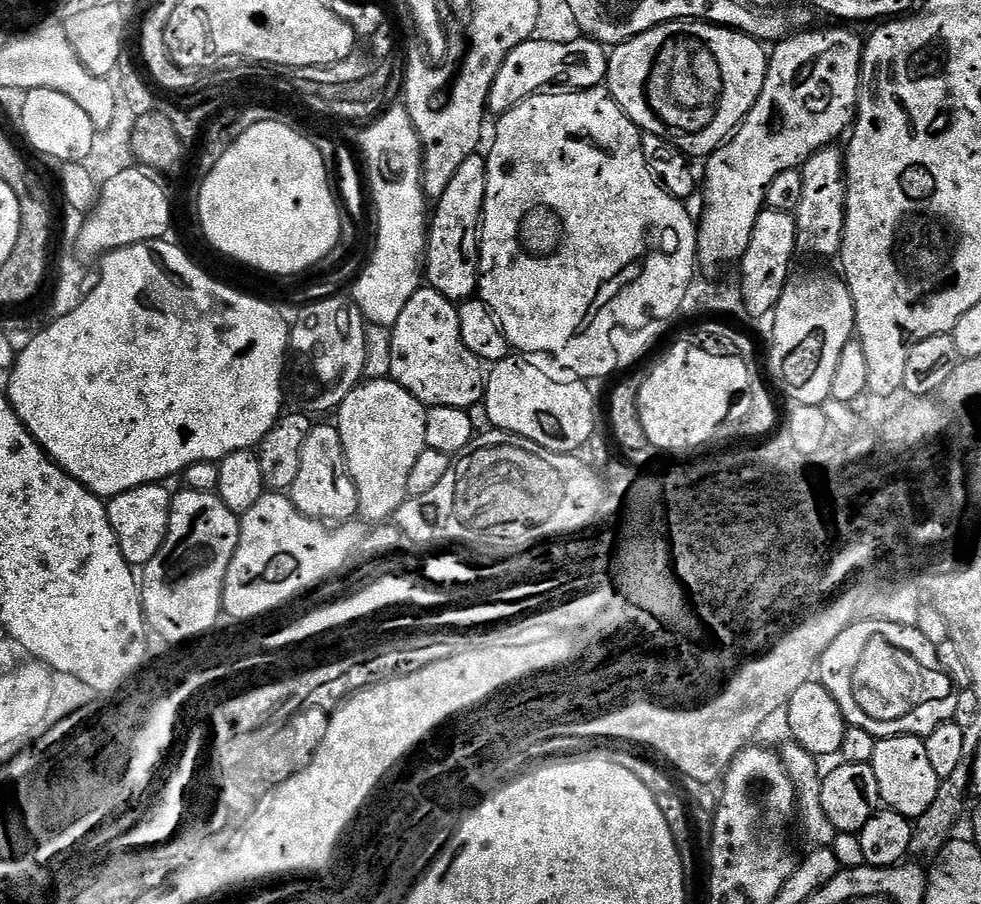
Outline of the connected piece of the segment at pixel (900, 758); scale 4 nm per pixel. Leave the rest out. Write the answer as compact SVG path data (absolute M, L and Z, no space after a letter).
M885 736L877 739L871 766L874 770L874 778L878 778L881 801L891 811L915 818L930 810L930 802L934 802L940 789L940 779L938 774L934 774L921 737Z

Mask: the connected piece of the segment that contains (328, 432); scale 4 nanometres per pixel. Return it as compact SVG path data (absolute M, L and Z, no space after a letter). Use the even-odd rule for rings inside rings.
M313 423L310 434L306 434L302 462L298 466L298 478L294 478L294 486L290 490L290 499L292 505L311 520L348 522L353 519L352 515L355 517L359 513L358 490L348 469L342 438L335 423Z

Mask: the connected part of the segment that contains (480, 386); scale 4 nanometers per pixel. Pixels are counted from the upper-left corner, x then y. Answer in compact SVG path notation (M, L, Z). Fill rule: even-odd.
M422 286L406 302L398 322L390 329L389 377L425 406L469 408L484 398L486 372L482 361L462 342L460 309L431 286Z

